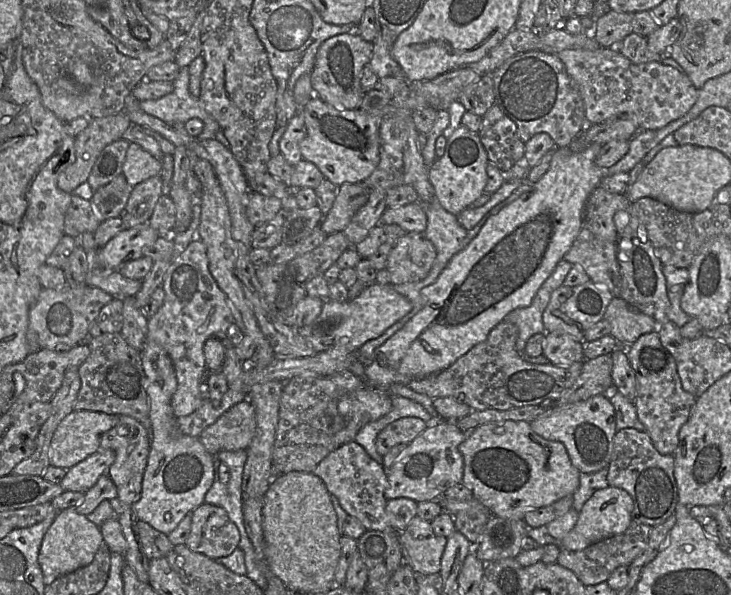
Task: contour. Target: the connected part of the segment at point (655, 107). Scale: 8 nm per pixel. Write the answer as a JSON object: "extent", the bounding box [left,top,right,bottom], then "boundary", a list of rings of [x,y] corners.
{"extent":[556,47,698,131],"boundary":[[[599,47],[596,50],[565,49],[556,56],[563,62],[583,100],[586,124],[599,124],[609,118],[627,118],[637,124],[637,131],[638,128],[660,129],[684,116],[698,98],[698,89],[684,71],[665,65],[661,61],[635,64],[620,54],[615,47]]]}

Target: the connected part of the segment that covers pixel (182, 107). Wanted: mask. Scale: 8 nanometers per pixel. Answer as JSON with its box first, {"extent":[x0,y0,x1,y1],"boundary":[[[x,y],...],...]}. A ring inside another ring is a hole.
{"extent":[140,67,221,139],"boundary":[[[188,67],[180,68],[179,75],[172,84],[173,91],[170,94],[156,100],[141,101],[140,108],[169,125],[175,122],[185,124],[190,119],[198,118],[204,127],[197,138],[215,139],[221,127],[206,111],[203,102],[190,94]]]}

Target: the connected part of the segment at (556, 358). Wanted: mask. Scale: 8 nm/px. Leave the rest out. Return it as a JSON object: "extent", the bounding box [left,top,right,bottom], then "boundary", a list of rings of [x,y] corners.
{"extent":[543,332,585,366],"boundary":[[[546,332],[543,355],[553,365],[569,366],[573,362],[585,360],[584,343],[570,338],[568,335]]]}

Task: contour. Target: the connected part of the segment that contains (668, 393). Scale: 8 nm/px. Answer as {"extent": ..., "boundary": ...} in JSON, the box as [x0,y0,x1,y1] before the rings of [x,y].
{"extent":[626,331,697,455],"boundary":[[[657,331],[641,335],[633,344],[627,347],[626,351],[637,379],[637,395],[634,404],[638,419],[645,426],[645,431],[651,438],[656,450],[662,455],[673,455],[679,444],[679,431],[688,421],[697,397],[683,389],[676,361],[662,345]]]}

